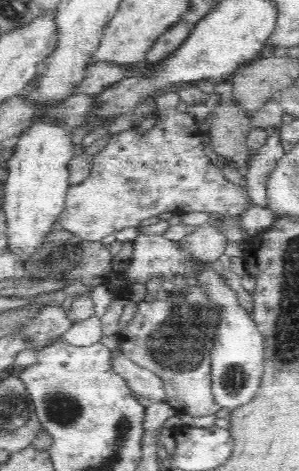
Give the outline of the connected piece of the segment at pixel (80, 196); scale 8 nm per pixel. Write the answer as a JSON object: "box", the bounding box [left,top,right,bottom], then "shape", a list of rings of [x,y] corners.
{"box":[57,109,249,241],"shape":[[[157,109],[137,127],[113,134],[92,161],[88,179],[69,185],[65,195],[65,206],[60,213],[57,227],[72,232],[74,238],[86,241],[102,241],[106,235],[114,234],[126,227],[156,220],[160,213],[183,214],[204,211],[214,218],[228,219],[241,216],[249,203],[249,195],[244,184],[230,183],[222,169],[210,161],[204,150],[203,132],[188,112],[175,109]]]}

